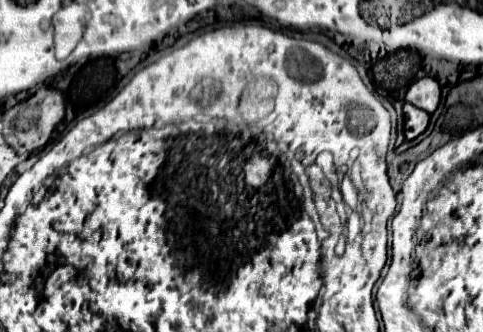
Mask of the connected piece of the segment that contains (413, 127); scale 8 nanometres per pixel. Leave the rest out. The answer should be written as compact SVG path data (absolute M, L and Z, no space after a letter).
M403 104L403 112L405 112L405 138L413 140L417 138L429 124L429 114L421 108L415 108L413 104Z

